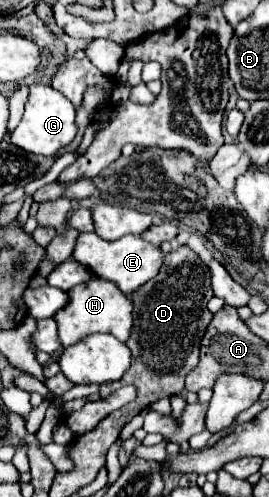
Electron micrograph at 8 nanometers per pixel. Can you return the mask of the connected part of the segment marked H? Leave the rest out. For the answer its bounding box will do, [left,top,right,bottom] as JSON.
[55,278,133,348]

